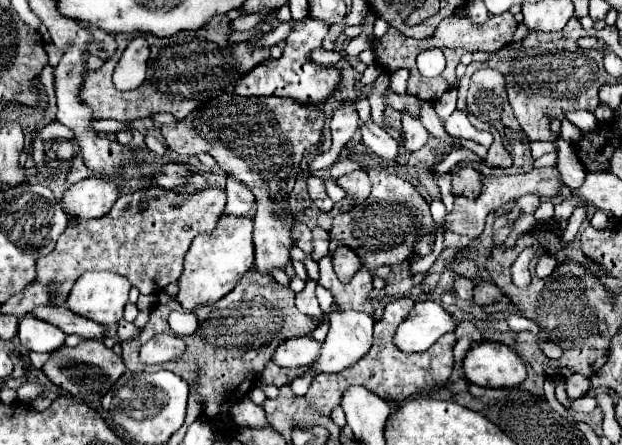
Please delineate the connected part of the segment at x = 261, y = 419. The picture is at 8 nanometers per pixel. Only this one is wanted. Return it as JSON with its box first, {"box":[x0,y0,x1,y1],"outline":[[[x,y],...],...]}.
{"box":[231,397,267,427],"outline":[[[247,397],[239,399],[233,407],[231,407],[231,419],[235,425],[241,425],[241,427],[261,427],[267,423],[265,419],[265,411],[255,405],[253,401],[249,401]]]}

